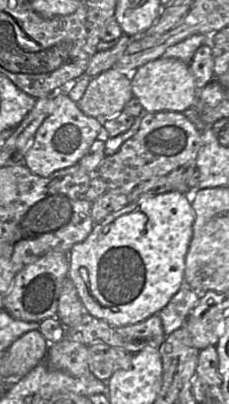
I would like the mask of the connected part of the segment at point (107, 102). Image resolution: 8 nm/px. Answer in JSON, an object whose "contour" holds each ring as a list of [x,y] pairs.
{"contour":[[[112,67],[91,79],[77,106],[85,115],[105,121],[120,114],[132,97],[131,81]]]}

